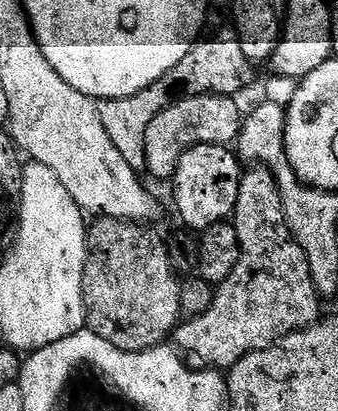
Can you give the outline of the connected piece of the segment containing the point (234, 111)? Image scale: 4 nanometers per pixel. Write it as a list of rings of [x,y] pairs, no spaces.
[[[201,93],[198,97],[182,96],[174,100],[171,107],[167,107],[153,121],[153,126],[145,132],[144,160],[149,160],[149,169],[159,180],[168,182],[177,174],[177,164],[185,150],[193,145],[227,145],[232,146],[236,142],[241,123],[243,109],[237,106],[238,98],[224,93]]]

